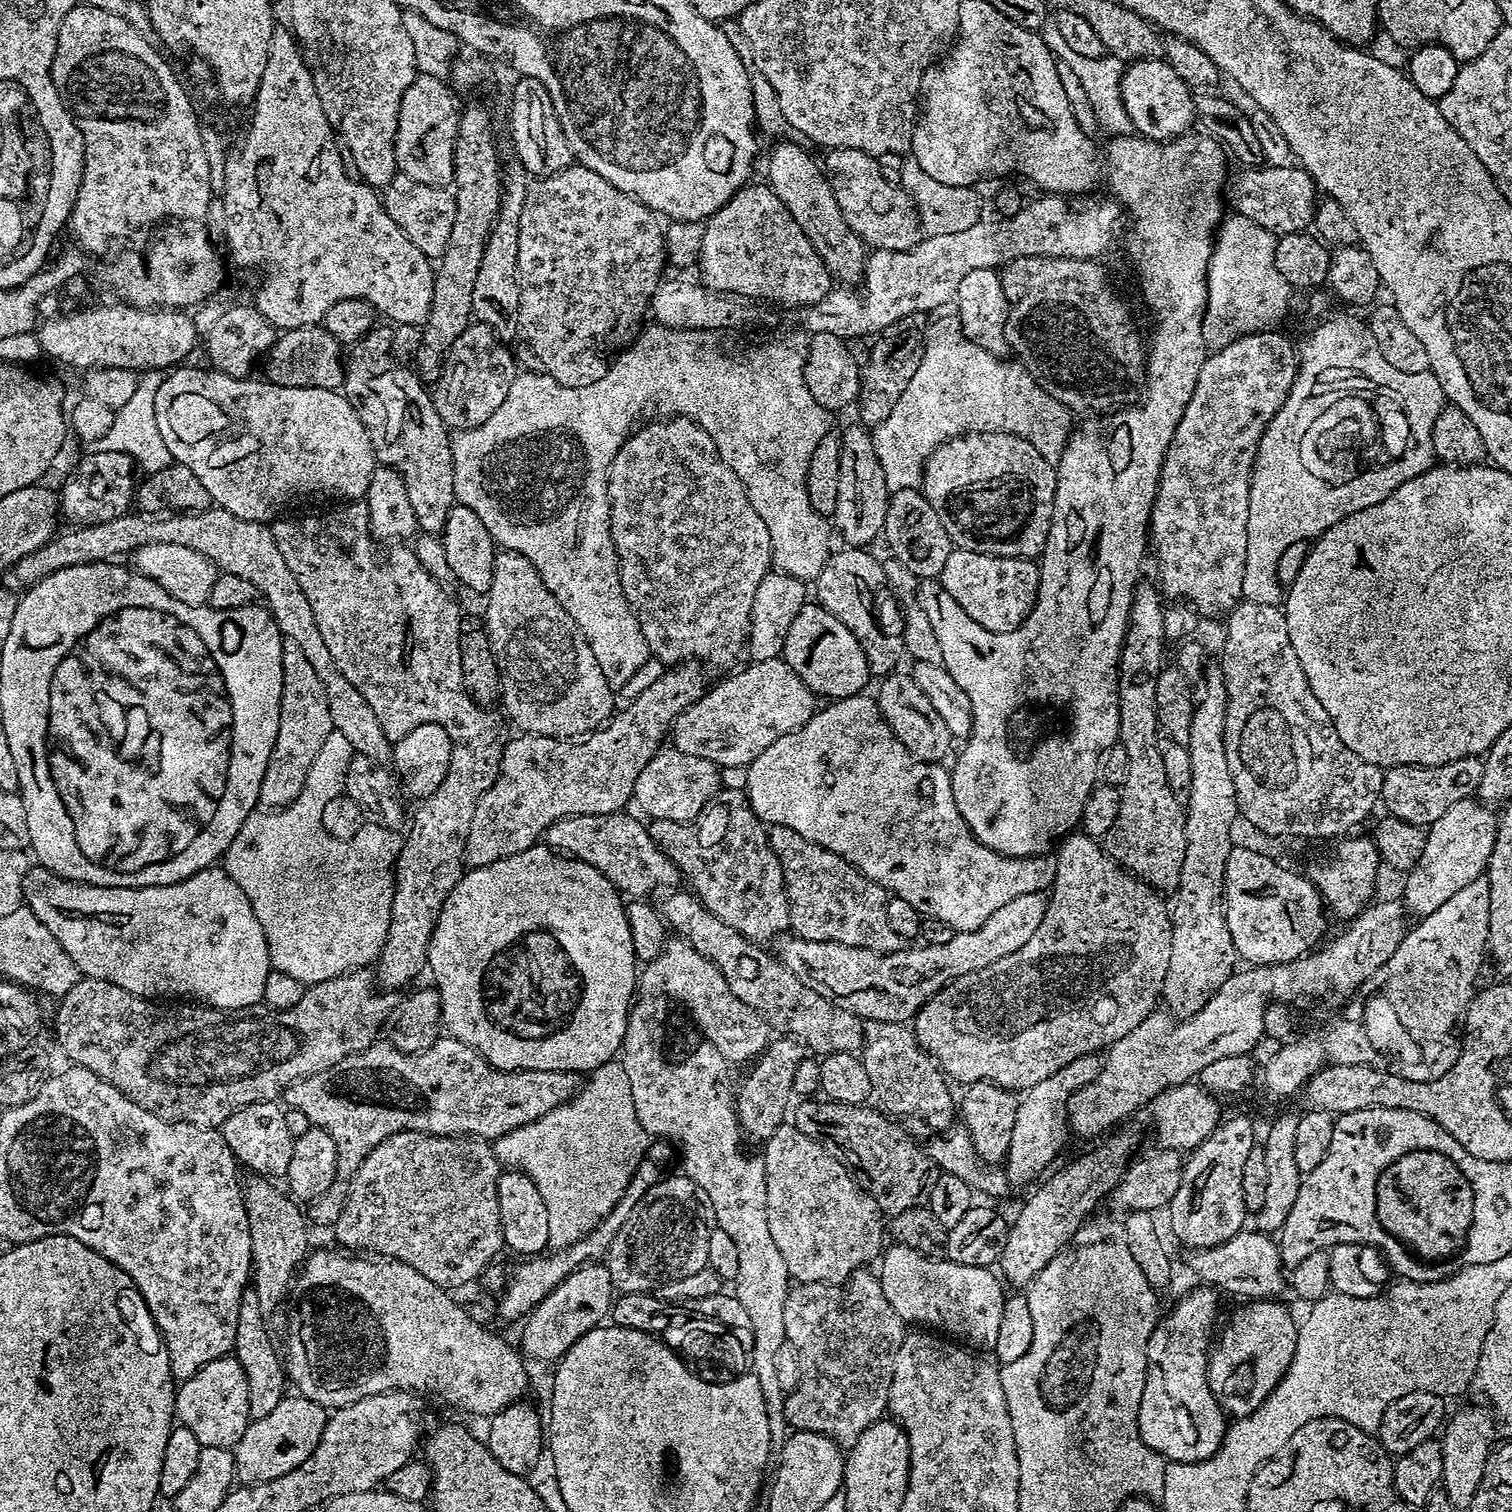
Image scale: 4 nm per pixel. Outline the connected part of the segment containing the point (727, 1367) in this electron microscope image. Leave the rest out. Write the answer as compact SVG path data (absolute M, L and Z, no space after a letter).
M668 1300L666 1328L656 1336L664 1345L678 1350L678 1355L697 1376L712 1382L717 1378L743 1376L751 1369L754 1330L732 1326L716 1316L708 1316L690 1308L690 1300Z

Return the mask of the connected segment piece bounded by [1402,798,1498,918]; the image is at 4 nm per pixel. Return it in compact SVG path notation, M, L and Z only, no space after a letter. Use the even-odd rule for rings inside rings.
M1476 798L1454 802L1438 822L1427 825L1425 849L1412 869L1406 872L1402 904L1411 915L1423 918L1434 914L1442 902L1450 902L1453 894L1470 886L1488 871L1490 854L1494 850L1494 838L1498 816L1489 805Z

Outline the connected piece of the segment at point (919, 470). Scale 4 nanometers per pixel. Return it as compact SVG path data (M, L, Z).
M939 316L927 325L922 362L918 362L914 378L902 390L886 422L871 429L874 454L878 454L882 474L886 474L889 493L920 488L930 454L946 441L968 432L1005 432L1020 436L1046 462L1053 466L1059 464L1074 428L1073 413L1058 398L1046 394L1021 364L990 354L982 346L974 346L966 338L959 316Z

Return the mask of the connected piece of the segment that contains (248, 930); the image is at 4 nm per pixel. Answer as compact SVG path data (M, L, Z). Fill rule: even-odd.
M43 866L29 867L26 873L26 884L29 889L36 892L52 892L56 899L56 905L49 912L42 910L36 912L38 922L42 922L58 938L58 942L64 945L66 954L75 962L76 968L80 971L81 977L90 980L105 980L114 986L122 986L135 996L145 998L183 998L188 1002L199 1002L201 1005L218 1008L221 1010L231 1010L233 1008L255 1009L263 1001L266 990L266 978L268 973L273 971L270 962L270 954L266 946L266 934L262 934L262 926L258 926L258 918L254 918L254 910L250 906L250 898L242 894L242 886L230 878L230 874L225 872L223 867L213 866L204 868L198 874L186 878L177 884L170 886L150 886L149 888L99 888L93 884L78 884L75 880L63 880L60 876L55 876Z

